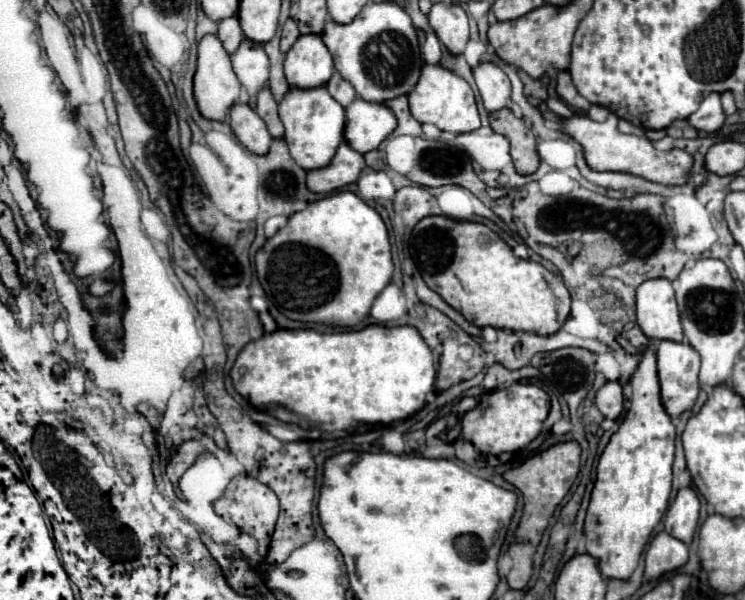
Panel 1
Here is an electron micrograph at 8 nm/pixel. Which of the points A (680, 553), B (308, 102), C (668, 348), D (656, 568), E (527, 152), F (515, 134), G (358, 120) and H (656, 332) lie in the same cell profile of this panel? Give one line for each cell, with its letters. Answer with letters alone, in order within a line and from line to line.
A D
B
C
E F
G
H

